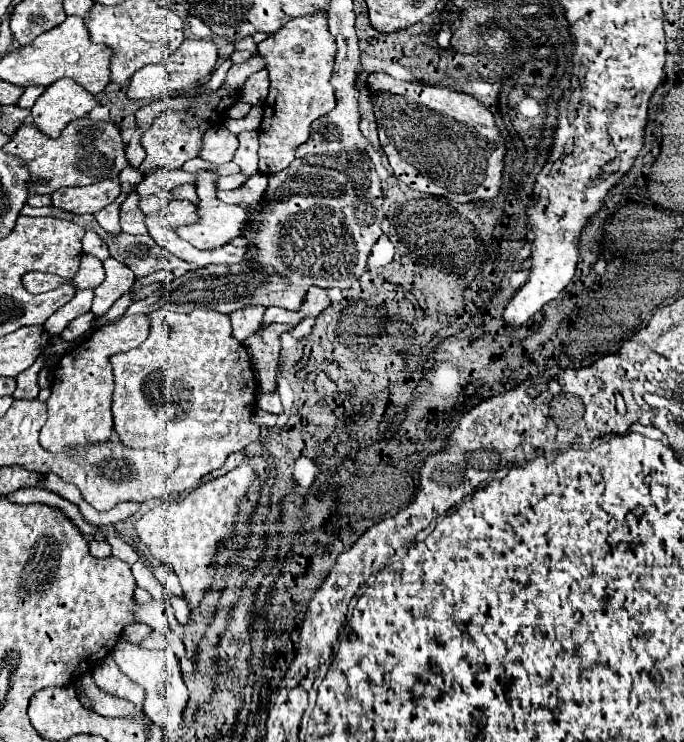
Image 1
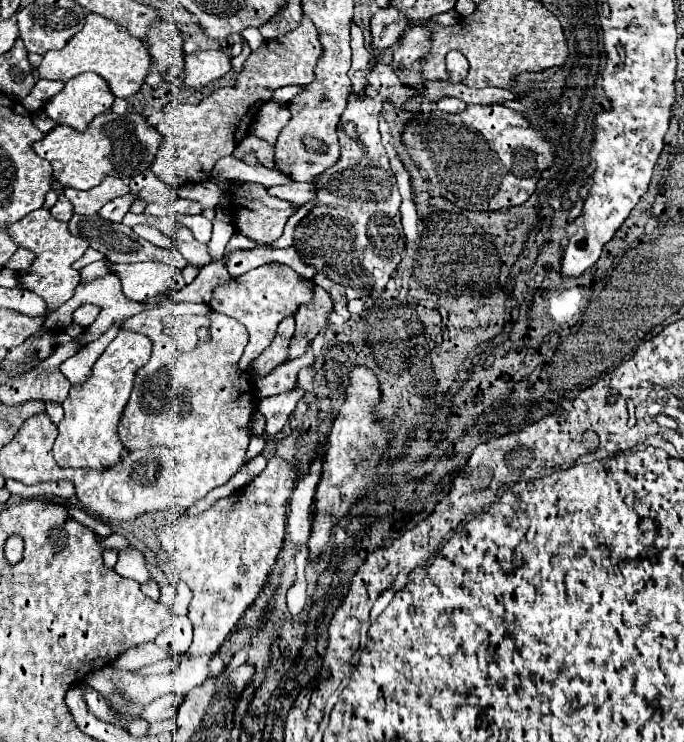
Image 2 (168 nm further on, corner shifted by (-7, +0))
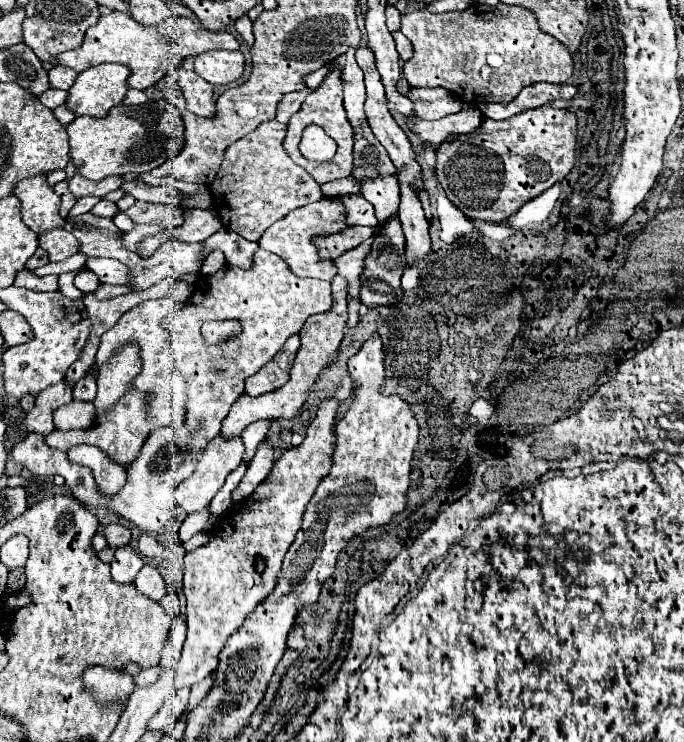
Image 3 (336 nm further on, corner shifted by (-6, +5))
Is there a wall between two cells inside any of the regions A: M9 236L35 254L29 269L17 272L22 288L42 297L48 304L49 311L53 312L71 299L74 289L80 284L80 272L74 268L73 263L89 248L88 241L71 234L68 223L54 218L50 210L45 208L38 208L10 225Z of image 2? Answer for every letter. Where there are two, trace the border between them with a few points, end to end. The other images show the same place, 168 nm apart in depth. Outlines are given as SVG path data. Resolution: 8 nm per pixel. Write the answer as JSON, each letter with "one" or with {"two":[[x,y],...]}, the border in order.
{"A":"one"}

